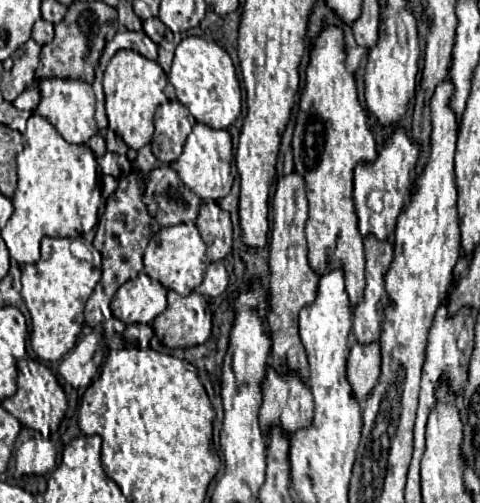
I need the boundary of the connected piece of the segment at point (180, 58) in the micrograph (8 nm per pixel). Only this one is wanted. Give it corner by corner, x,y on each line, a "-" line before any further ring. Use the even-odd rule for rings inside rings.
202,37
184,39
176,47
168,79
176,89
178,101
188,107
198,123
210,125
214,129
226,129
242,113
242,89
236,77
236,67
230,55
214,41
206,41

